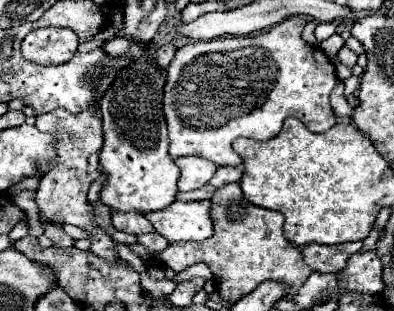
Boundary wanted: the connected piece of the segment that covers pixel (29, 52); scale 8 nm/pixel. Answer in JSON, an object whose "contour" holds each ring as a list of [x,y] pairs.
{"contour":[[[48,27],[33,30],[30,35],[26,35],[20,51],[28,61],[52,65],[72,59],[78,45],[80,39],[73,30]]]}

